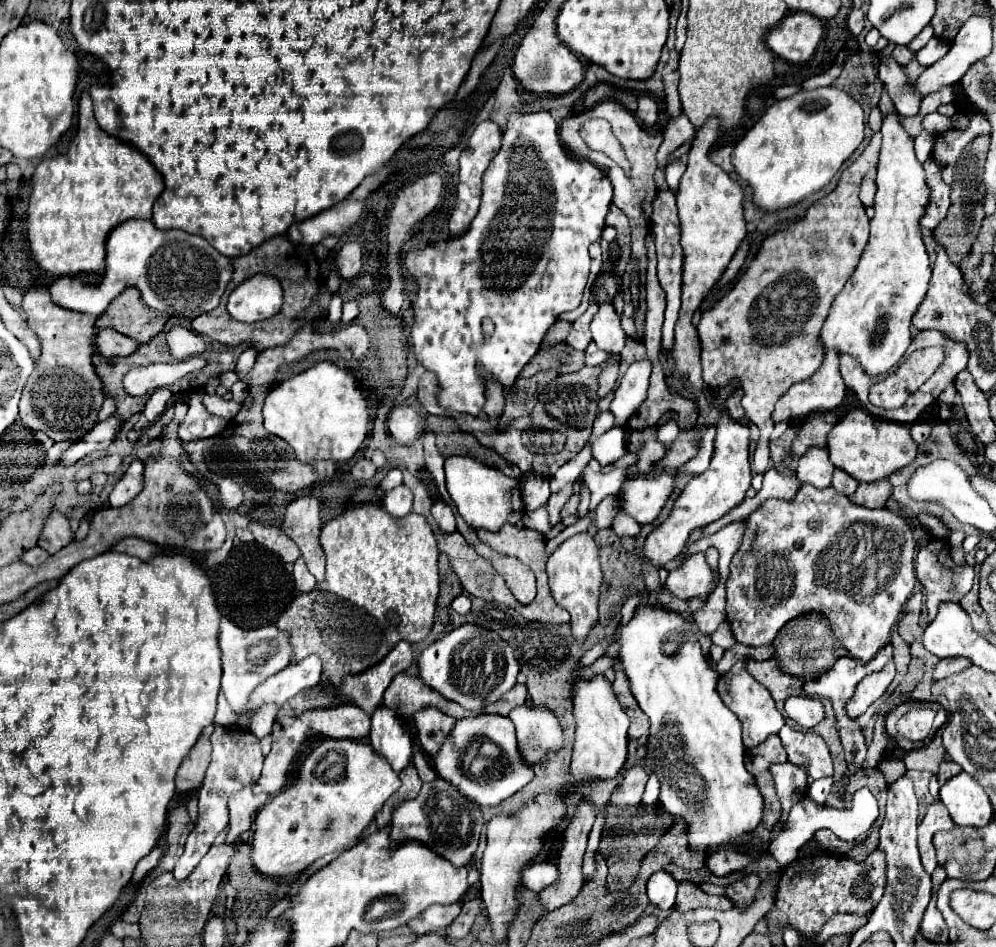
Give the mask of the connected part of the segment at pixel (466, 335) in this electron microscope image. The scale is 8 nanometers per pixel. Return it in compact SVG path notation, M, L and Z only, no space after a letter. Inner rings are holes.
M511 111L507 115L507 127L503 129L503 143L499 153L495 155L495 159L491 161L489 169L483 175L483 197L481 197L481 207L479 213L475 215L473 223L469 225L467 231L447 239L447 241L439 241L435 245L429 245L425 241L419 241L409 253L405 253L403 263L407 267L407 271L413 275L415 283L417 283L417 297L413 301L413 325L411 325L411 343L413 343L413 351L415 357L419 361L419 365L423 365L427 371L433 371L439 379L441 391L439 391L439 403L445 403L449 409L461 411L461 413L469 413L469 415L479 415L483 405L485 405L485 393L487 393L487 379L497 381L501 387L509 389L513 387L513 383L517 381L519 373L523 371L523 367L529 363L529 359L539 351L539 345L543 341L543 335L547 333L547 329L557 321L559 313L563 311L571 311L581 303L581 295L587 283L587 275L589 275L589 245L599 241L603 225L605 225L605 215L609 211L609 205L613 201L613 187L611 181L607 179L607 175L595 167L589 161L577 161L573 159L565 147L561 145L559 139L559 127L553 121L553 117L549 115L549 111L537 111L537 113L523 113L523 111ZM489 317L495 323L495 333L485 339L481 333L481 321Z

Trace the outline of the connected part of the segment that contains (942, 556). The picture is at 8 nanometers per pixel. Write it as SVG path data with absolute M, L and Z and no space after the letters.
M939 539L929 541L929 545L925 545L917 553L915 573L917 573L917 579L925 587L925 605L927 605L927 615L931 619L935 619L939 603L943 603L943 601L961 601L961 597L965 593L969 593L969 589L973 585L973 567L971 565L959 567L951 559L951 555L949 555L949 541L939 541Z

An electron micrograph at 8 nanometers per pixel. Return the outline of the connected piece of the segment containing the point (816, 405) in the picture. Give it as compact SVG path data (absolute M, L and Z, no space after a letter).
M829 351L823 359L823 365L819 367L819 371L815 375L811 375L811 379L805 379L803 383L793 383L789 387L789 391L785 391L775 409L773 409L773 421L787 421L791 417L807 417L813 413L827 413L827 411L835 411L845 395L845 383L839 371L839 355L835 351Z

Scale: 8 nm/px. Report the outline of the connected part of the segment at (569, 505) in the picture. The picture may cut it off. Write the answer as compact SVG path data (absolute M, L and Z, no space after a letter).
M581 481L575 483L575 493L573 493L573 497L571 497L571 499L565 503L565 507L561 509L561 519L565 519L565 517L577 513L577 505L579 505L579 487L581 487Z

